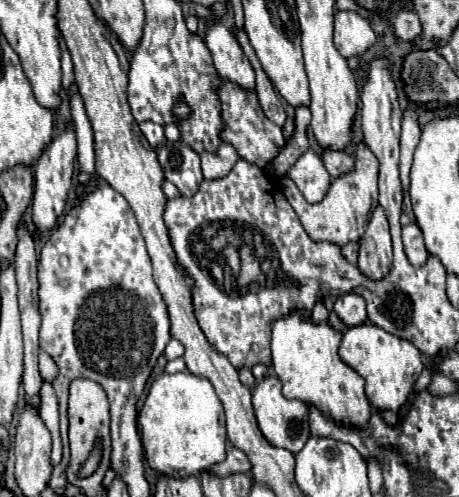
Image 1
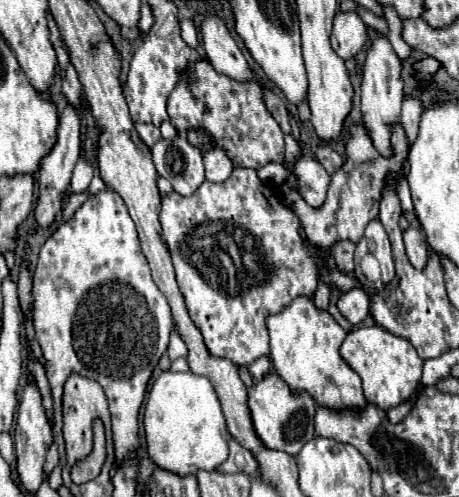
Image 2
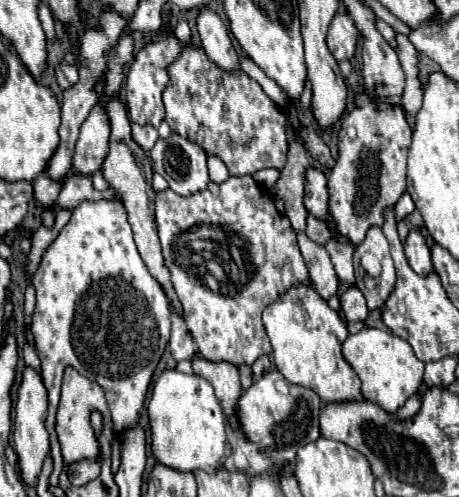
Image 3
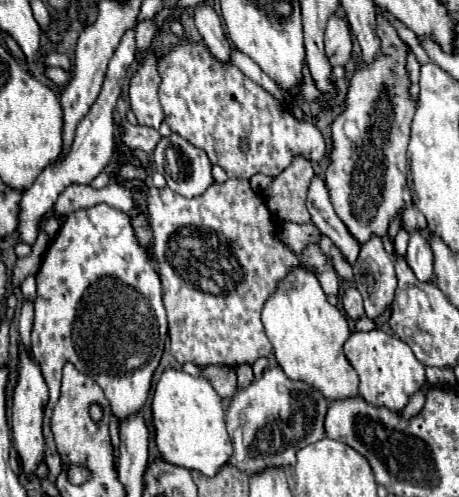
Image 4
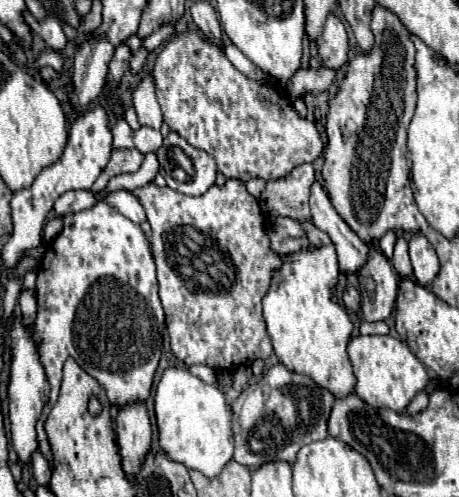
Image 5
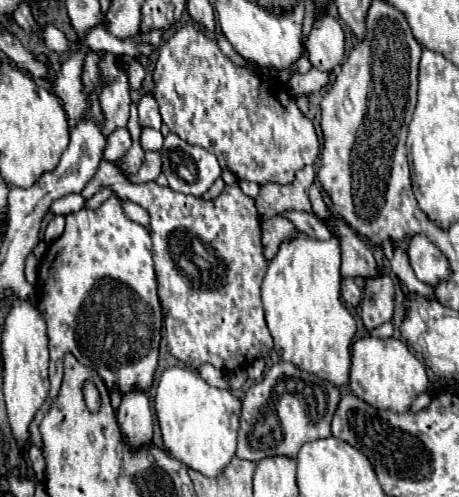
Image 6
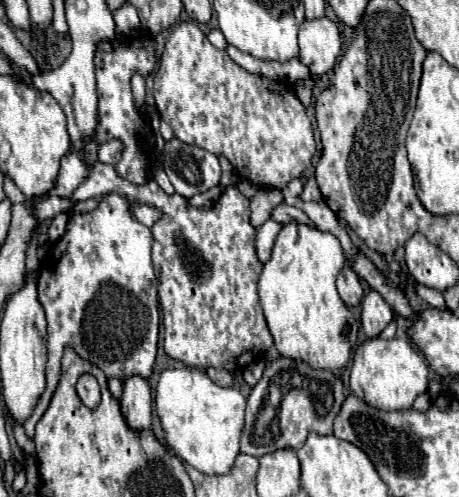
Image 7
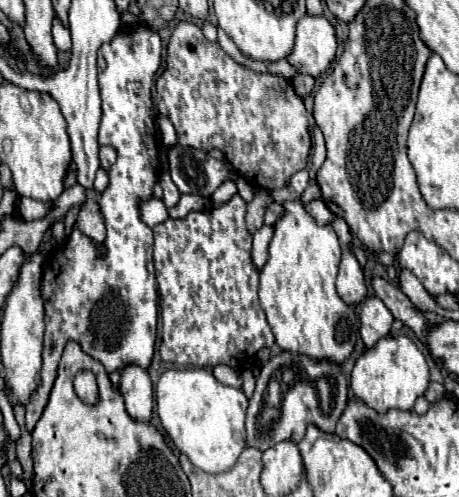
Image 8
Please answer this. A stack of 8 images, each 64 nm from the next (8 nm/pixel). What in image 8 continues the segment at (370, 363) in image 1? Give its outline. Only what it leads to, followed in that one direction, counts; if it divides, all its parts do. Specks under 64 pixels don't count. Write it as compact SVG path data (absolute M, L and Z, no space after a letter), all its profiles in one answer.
M388 336L378 340L376 348L366 350L354 364L350 376L350 388L358 400L376 412L388 410L412 410L416 398L420 398L430 382L428 362L424 352L408 336Z

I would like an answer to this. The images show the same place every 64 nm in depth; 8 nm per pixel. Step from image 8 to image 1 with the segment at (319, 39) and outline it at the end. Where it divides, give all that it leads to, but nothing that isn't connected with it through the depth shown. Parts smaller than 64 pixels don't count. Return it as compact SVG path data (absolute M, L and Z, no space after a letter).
M336 12L334 14L334 46L344 56L356 56L366 52L376 40L370 22L356 12Z

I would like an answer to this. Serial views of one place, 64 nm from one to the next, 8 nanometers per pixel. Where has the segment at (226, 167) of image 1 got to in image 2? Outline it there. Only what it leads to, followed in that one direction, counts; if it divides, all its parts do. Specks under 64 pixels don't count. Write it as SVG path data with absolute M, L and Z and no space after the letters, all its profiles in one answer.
M214 148L204 152L204 166L206 166L206 180L210 182L224 182L232 174L232 162L224 156L222 148Z

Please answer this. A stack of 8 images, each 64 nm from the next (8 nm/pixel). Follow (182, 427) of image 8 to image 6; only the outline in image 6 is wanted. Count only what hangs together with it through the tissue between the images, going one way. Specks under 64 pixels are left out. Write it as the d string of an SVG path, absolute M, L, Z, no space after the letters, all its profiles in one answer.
M166 368L158 382L154 408L164 446L174 458L210 478L218 476L230 464L236 454L242 412L242 400L232 390L220 390L206 384L192 368Z

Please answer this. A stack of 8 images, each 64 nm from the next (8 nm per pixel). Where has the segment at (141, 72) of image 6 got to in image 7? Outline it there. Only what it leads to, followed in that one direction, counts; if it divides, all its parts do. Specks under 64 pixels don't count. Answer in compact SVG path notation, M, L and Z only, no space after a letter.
M136 74L132 78L132 92L134 92L134 99L136 102L136 108L140 109L142 105L145 104L146 96L146 78Z

